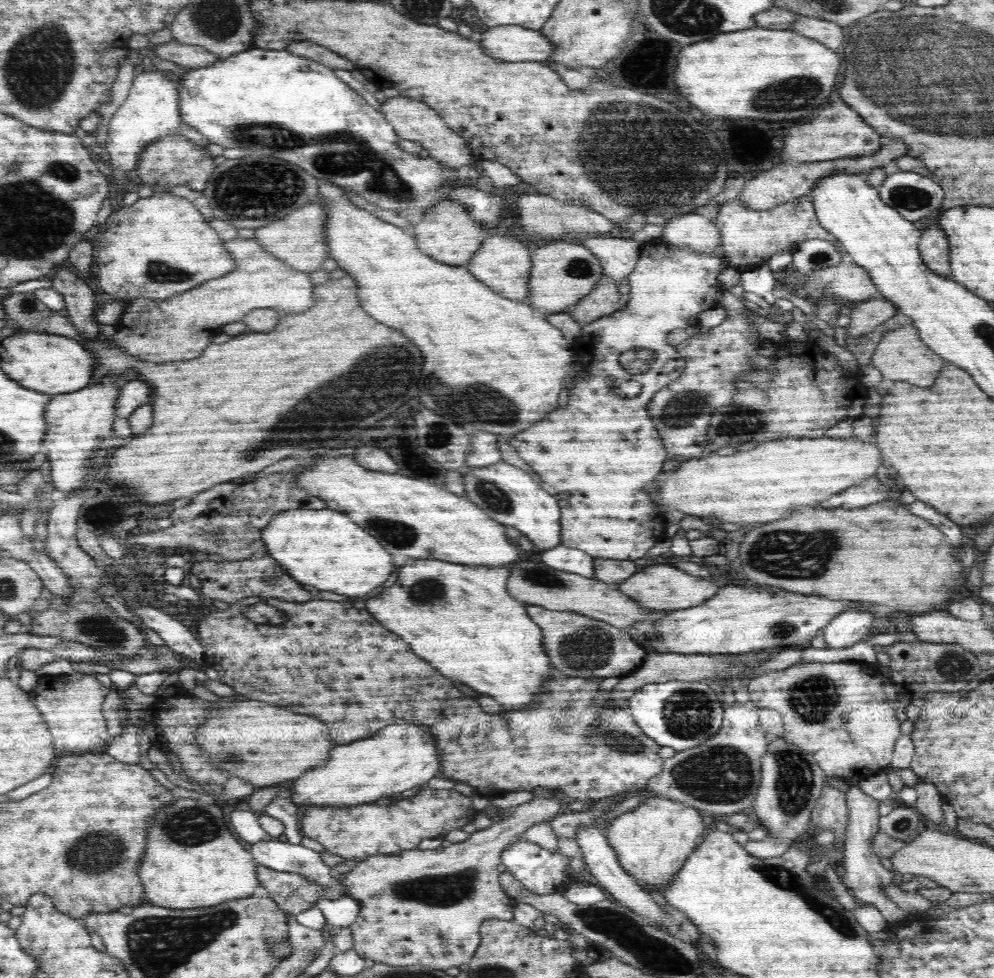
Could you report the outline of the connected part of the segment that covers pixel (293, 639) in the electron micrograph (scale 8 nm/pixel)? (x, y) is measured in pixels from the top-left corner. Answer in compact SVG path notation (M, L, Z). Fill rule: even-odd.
M254 596L231 604L229 608L226 608L225 610L219 609L215 613L206 615L202 620L200 620L196 630L196 637L204 647L204 660L206 660L204 664L208 664L210 668L214 668L214 670L220 674L220 680L222 680L224 684L236 688L238 694L242 694L242 696L246 696L246 698L250 698L250 700L262 700L262 702L270 702L270 704L278 704L278 706L290 706L290 712L298 712L298 714L308 714L308 716L316 716L316 718L320 718L320 720L324 721L326 726L328 726L328 735L330 735L330 739L334 741L334 744L338 745L348 744L360 739L371 737L380 731L381 728L392 723L422 724L426 729L428 729L428 731L430 731L430 733L432 733L434 741L438 740L436 745L438 745L438 753L440 753L440 770L442 770L442 774L439 774L439 776L453 782L458 781L468 784L474 788L478 796L486 797L489 800L507 793L508 791L532 791L533 788L538 788L538 786L540 786L540 788L548 789L554 793L560 792L562 796L574 798L576 801L584 801L587 799L590 799L590 801L598 801L599 799L616 796L616 794L620 792L640 794L640 790L646 788L648 780L652 780L654 776L658 776L658 774L662 772L662 764L664 760L662 760L658 755L661 746L656 743L654 739L644 734L638 726L620 726L620 712L622 712L622 716L628 716L628 718L632 718L632 716L630 716L626 710L616 710L616 712L608 712L608 710L604 712L604 710L602 710L602 708L608 704L610 694L602 694L602 696L584 696L584 698L578 698L576 702L560 702L560 700L574 700L574 698L568 698L568 696L556 696L556 700L554 700L553 675L552 680L548 680L550 684L544 682L544 684L546 684L546 686L544 686L546 690L542 690L542 700L540 700L540 704L538 704L536 708L532 708L532 710L520 710L520 712L514 710L514 712L502 714L502 718L492 718L490 713L486 714L483 712L476 699L472 700L468 694L465 694L462 690L458 690L458 688L454 686L454 681L452 679L446 678L439 670L436 670L432 664L421 659L419 656L416 656L414 651L411 650L410 646L408 646L406 641L402 640L400 636L396 636L394 632L390 632L388 628L384 628L384 626L382 626L378 620L374 620L374 618L372 618L372 622L370 622L370 614L368 614L366 610L352 608L350 602L348 602L348 604L338 604L338 602L328 602L328 600L310 600L310 602L296 604L296 602L286 602L286 600L278 600L276 598L261 600L258 596ZM260 601L265 601L270 604L270 606L274 606L276 610L284 612L288 620L286 620L284 624L280 624L280 626L258 626L258 624L252 624L250 620L242 618L243 614L240 611L242 608L246 608L246 606L254 606L254 604L258 604ZM400 678L404 678L402 684L398 684ZM364 688L366 688L366 690L372 690L372 688L374 688L374 692L370 692L370 694L374 694L374 700L370 700L370 702L368 702L368 700L362 700L362 702L366 702L368 706L362 706L362 708L338 708L340 702L342 702L342 700L340 700L342 696L348 696L348 698L350 698L350 694L354 694L354 692L350 692L350 690L364 690ZM598 712L604 712L600 724L598 724L596 718L594 718ZM616 728L620 728L620 748L616 748L616 744L614 744L614 742L608 742L608 738L606 738L606 734L608 734L610 730L616 730Z

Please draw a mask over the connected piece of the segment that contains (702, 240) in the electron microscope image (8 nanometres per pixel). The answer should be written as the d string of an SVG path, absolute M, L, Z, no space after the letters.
M685 214L669 219L662 230L664 242L700 253L721 254L721 232L700 214Z

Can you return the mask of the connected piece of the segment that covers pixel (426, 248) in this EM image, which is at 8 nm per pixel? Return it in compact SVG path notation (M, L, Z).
M441 200L438 204L427 208L421 214L422 219L414 226L414 237L417 247L434 260L443 263L462 266L470 262L474 252L482 246L488 237L488 231L480 227L480 223L466 211L466 207L452 201Z

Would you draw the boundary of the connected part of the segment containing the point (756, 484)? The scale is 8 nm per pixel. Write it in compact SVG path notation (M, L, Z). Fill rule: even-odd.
M852 437L850 440L840 438L786 438L766 442L742 454L732 456L708 456L702 460L688 460L676 472L662 472L658 476L658 510L680 510L700 518L720 518L734 524L752 524L752 522L774 522L790 516L796 506L814 506L826 498L860 484L878 474L882 466L880 450L870 442L860 442Z

